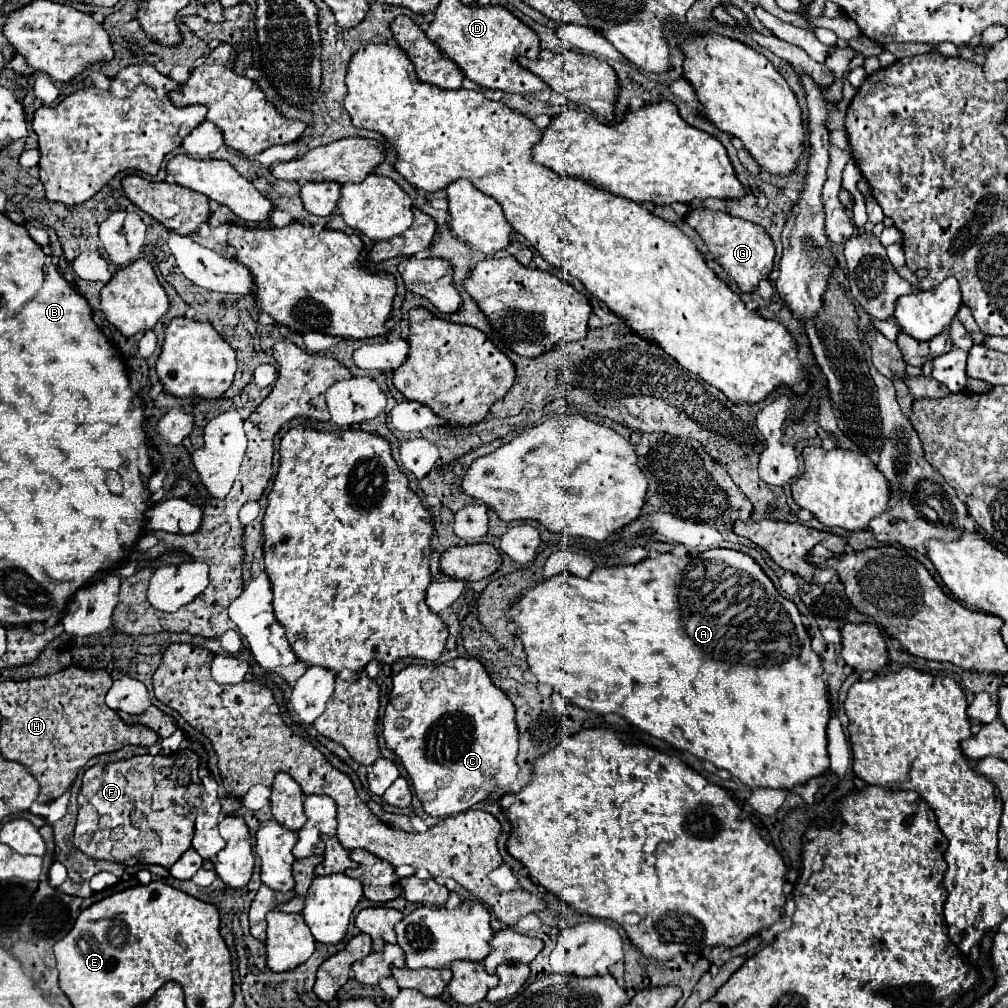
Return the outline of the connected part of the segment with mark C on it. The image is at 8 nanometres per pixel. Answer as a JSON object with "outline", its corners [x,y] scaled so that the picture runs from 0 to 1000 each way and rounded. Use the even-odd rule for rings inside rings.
{"outline":[[[447,654],[443,658],[432,658],[432,660],[404,660],[400,666],[396,666],[390,672],[390,686],[386,689],[386,697],[384,697],[382,711],[380,711],[380,731],[382,731],[384,741],[398,753],[400,761],[406,767],[412,789],[416,791],[422,807],[428,809],[428,811],[445,811],[445,809],[451,809],[451,807],[465,805],[475,795],[483,793],[489,783],[507,779],[513,773],[513,767],[515,767],[515,759],[511,755],[513,739],[515,739],[515,723],[513,723],[513,717],[511,717],[511,699],[507,697],[507,693],[497,684],[493,684],[489,680],[483,664],[473,654]]]}

